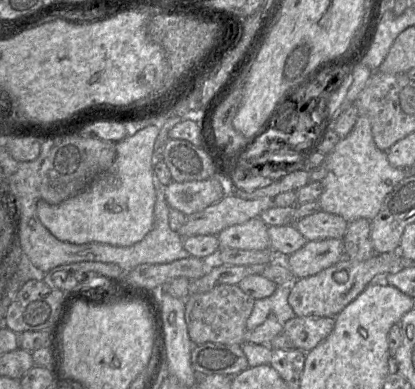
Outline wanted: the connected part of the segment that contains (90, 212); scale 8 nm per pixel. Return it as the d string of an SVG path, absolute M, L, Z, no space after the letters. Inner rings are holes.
M159 124L143 129L131 129L130 134L116 143L116 158L112 166L98 175L84 190L59 204L40 199L36 211L41 223L57 239L74 244L98 242L113 246L131 246L141 241L152 229L156 191L154 187L153 153L159 134Z

